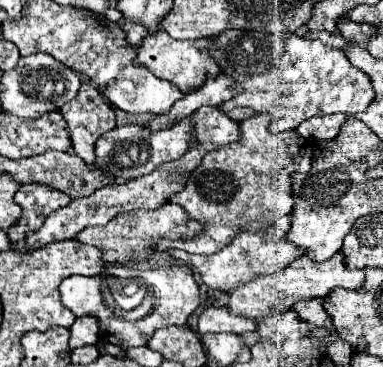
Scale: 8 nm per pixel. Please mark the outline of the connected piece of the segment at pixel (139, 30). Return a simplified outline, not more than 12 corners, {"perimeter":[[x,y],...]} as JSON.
{"perimeter":[[126,19],[118,25],[126,33],[126,43],[138,47],[148,35],[148,27]]}

